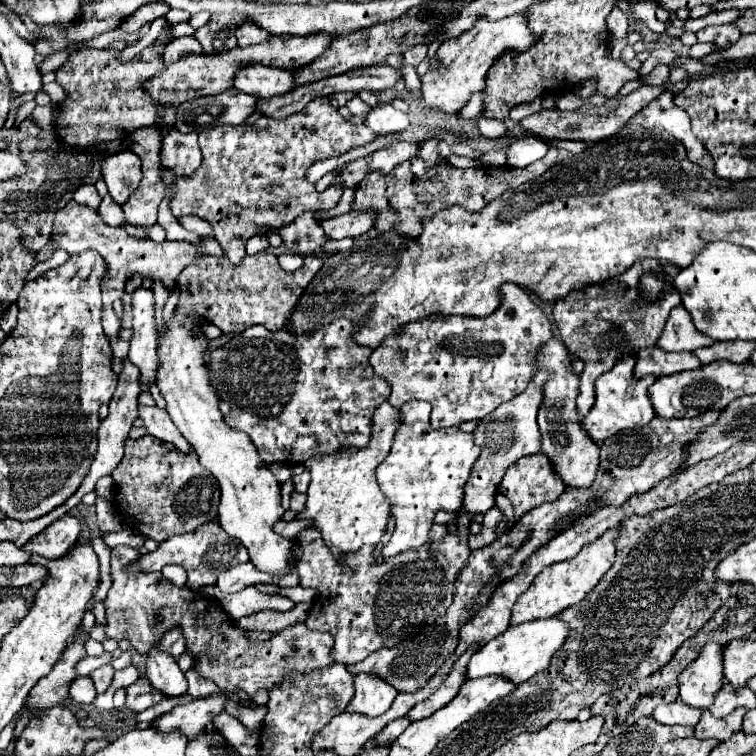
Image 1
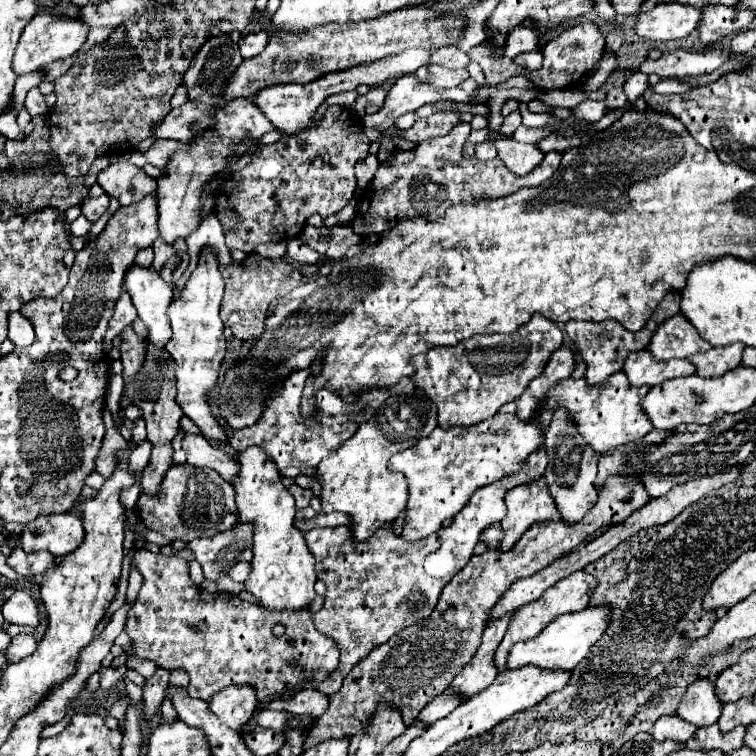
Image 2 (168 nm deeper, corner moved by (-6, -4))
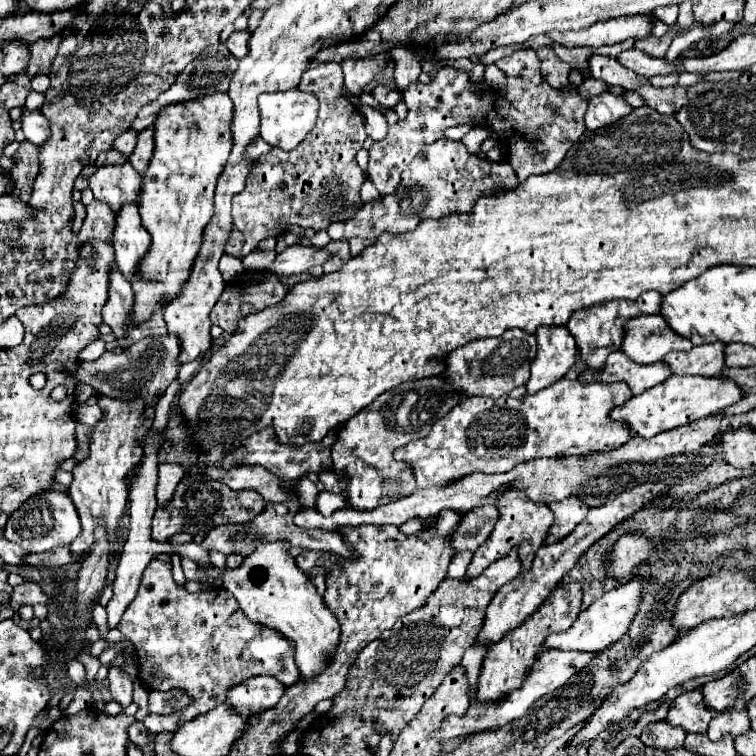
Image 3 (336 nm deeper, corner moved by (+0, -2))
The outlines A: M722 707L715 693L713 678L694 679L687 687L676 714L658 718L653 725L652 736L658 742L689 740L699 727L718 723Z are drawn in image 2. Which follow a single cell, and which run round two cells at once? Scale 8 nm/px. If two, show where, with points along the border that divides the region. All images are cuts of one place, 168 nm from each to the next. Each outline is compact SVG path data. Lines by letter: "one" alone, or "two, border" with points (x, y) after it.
A: two, border (676, 715), (694, 723), (698, 727)

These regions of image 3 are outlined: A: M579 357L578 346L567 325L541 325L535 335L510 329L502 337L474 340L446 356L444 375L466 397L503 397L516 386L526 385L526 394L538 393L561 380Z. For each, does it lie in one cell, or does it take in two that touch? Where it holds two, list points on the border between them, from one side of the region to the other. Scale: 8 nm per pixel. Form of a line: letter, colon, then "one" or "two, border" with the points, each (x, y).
A: two, border (535, 335), (535, 357), (530, 363), (526, 384)

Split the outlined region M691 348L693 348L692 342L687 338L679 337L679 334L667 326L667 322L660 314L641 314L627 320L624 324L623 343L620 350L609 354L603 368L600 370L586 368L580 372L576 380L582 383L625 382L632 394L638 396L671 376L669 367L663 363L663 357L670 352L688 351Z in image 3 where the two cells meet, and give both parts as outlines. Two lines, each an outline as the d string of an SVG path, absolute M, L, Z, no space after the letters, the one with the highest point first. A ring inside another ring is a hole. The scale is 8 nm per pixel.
M641 314L624 324L620 351L637 364L655 364L674 351L688 351L691 341L679 337L660 314Z
M617 350L609 354L603 368L600 370L586 368L580 372L576 380L582 383L625 382L632 394L638 396L645 390L664 382L664 379L669 376L671 371L663 361L655 362L655 364L637 364Z

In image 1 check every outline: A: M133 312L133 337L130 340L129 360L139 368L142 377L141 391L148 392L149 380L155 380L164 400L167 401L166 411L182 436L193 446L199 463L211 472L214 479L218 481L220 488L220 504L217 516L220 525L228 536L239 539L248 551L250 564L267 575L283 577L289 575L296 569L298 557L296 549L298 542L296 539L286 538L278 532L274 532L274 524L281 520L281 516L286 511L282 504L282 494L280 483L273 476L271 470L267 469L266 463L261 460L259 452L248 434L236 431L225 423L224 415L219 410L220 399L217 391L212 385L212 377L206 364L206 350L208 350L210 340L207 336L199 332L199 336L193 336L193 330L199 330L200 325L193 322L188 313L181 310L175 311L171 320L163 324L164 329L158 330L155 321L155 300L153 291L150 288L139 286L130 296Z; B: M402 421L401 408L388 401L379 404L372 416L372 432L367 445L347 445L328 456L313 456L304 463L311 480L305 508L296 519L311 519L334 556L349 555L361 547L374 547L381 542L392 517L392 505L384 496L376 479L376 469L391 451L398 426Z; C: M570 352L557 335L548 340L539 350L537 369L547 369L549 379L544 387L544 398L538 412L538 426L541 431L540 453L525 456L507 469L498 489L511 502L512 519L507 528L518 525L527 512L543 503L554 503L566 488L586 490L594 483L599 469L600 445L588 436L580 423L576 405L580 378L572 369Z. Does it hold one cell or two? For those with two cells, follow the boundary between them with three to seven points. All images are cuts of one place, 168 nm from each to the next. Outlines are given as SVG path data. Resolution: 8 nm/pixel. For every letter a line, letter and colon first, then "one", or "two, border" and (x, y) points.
A: two, border (159, 330), (157, 333), (159, 363), (155, 370), (155, 379)
B: one
C: two, border (540, 453), (546, 457), (555, 476), (565, 488)

